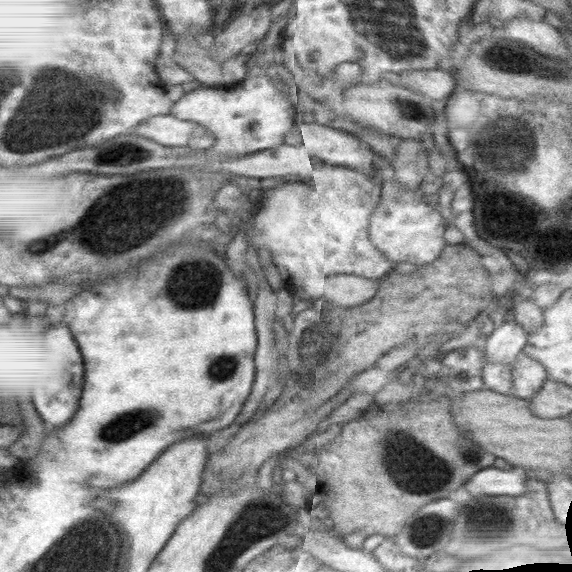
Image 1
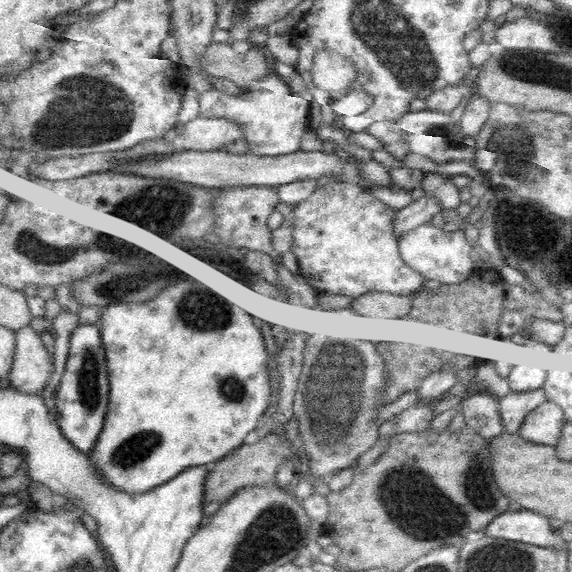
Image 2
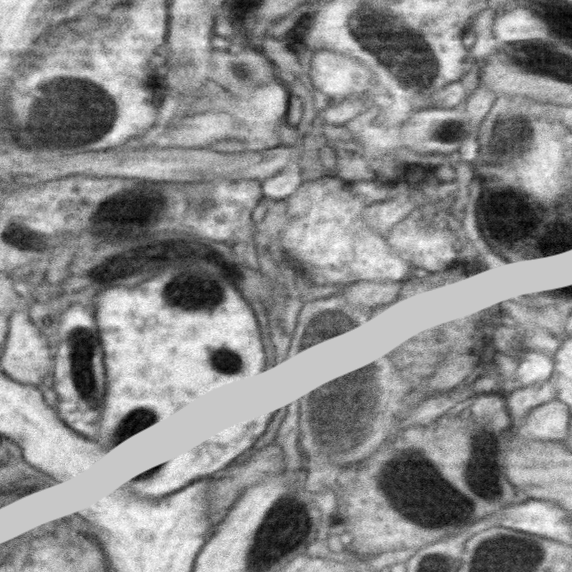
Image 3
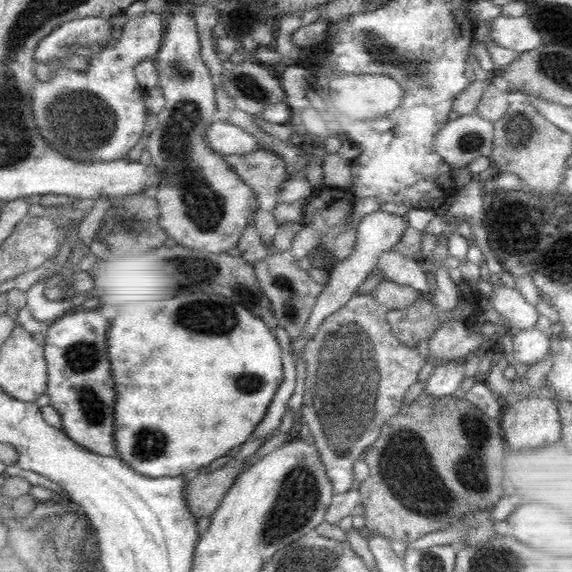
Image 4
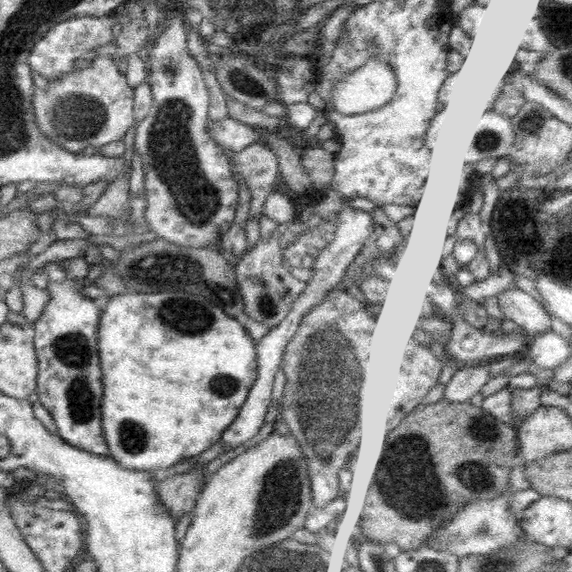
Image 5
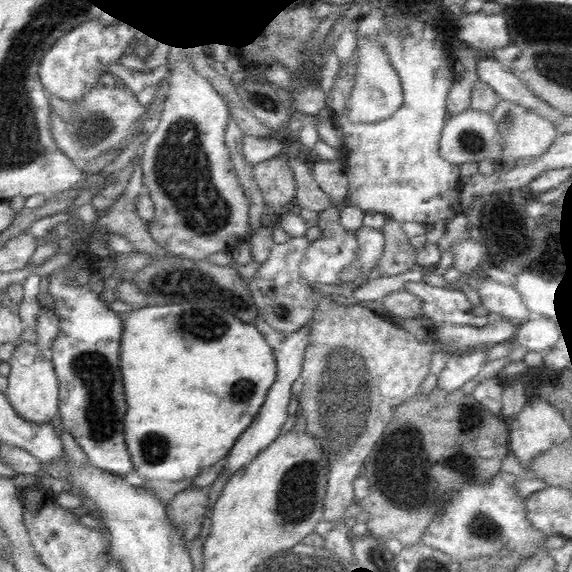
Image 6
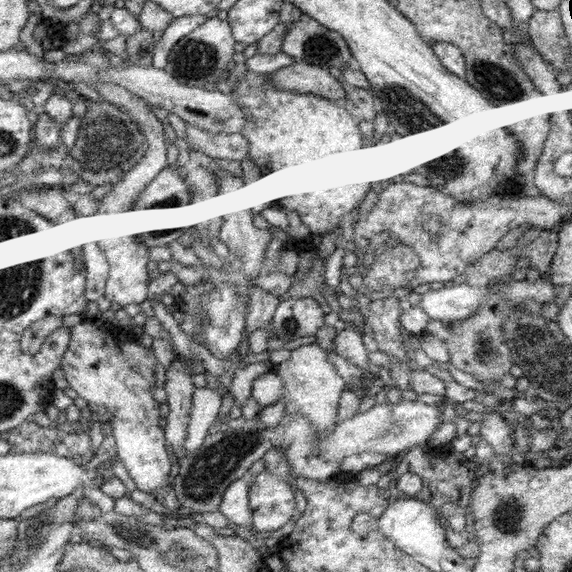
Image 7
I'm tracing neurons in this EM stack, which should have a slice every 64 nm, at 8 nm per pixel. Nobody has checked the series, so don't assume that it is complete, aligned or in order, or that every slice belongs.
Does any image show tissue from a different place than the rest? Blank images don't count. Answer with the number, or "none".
7

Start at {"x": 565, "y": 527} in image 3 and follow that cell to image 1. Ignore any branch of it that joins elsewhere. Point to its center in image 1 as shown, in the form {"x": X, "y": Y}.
{"x": 492, "y": 482}

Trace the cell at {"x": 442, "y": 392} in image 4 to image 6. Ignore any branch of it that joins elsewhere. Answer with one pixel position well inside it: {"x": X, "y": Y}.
{"x": 460, "y": 370}

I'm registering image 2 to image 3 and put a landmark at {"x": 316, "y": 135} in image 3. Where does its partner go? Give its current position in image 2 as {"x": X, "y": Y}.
{"x": 334, "y": 140}

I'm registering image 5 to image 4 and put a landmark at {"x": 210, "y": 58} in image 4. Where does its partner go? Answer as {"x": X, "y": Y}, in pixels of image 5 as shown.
{"x": 199, "y": 51}

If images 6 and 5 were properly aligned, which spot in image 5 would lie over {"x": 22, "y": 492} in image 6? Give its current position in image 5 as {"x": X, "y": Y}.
{"x": 2, "y": 474}

